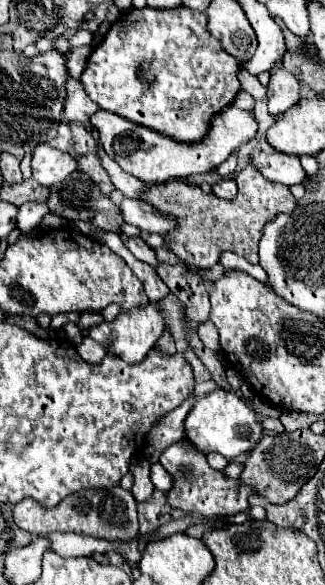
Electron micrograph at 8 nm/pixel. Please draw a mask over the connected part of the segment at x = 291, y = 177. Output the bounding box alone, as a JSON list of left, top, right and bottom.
[251,151,305,185]

